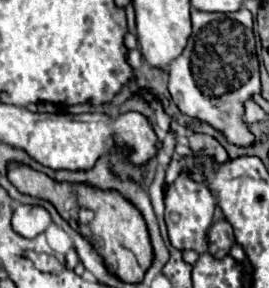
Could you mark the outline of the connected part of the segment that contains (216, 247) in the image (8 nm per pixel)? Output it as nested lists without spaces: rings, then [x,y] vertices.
[[[219,220],[209,230],[209,252],[215,254],[215,258],[223,258],[229,254],[233,240],[233,226],[227,220]]]

